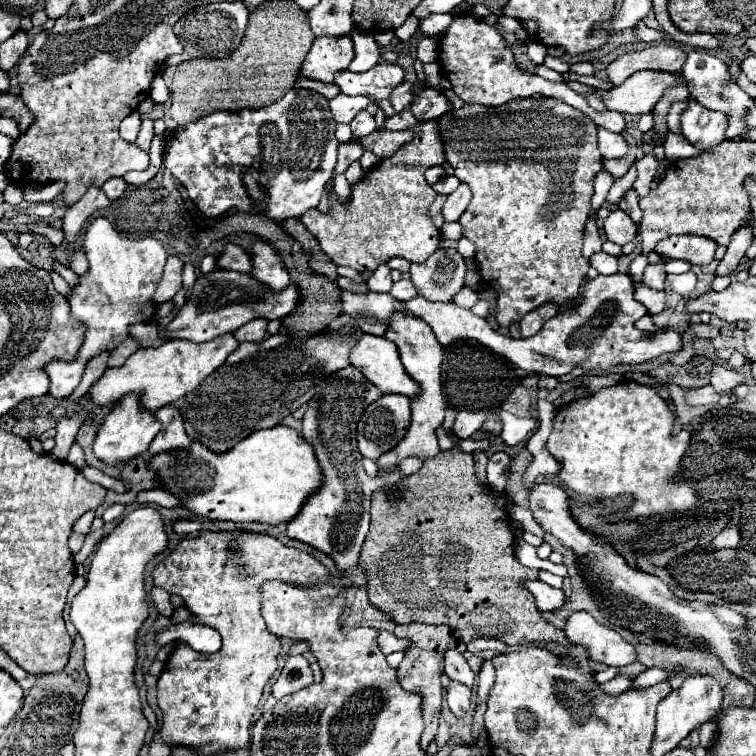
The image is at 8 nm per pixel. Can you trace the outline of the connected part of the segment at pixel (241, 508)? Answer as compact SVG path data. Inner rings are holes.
M276 425L248 435L230 453L212 453L192 441L188 449L156 453L148 459L158 473L160 489L180 499L182 507L206 519L282 523L296 517L304 499L322 483L314 449L292 427Z

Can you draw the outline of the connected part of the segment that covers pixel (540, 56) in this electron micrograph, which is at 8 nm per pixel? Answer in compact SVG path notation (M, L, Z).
M530 41L526 47L528 47L528 57L530 57L534 63L542 65L542 61L544 61L544 57L546 57L546 47L540 45L540 43L532 43L532 41Z

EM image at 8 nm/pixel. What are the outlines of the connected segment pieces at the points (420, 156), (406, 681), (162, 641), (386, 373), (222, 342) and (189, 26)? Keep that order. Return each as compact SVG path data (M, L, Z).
M436 121L422 123L412 143L402 145L390 159L380 161L364 175L364 179L352 185L352 197L348 203L338 201L336 193L330 191L328 213L310 209L304 213L302 223L336 265L352 267L360 273L368 275L382 261L392 257L422 263L436 249L440 249L440 231L434 227L428 215L428 209L436 199L436 191L426 183L424 171L432 165L442 165L444 161Z
M410 623L410 625L396 625L396 637L404 637L410 641L406 649L406 657L398 667L398 681L408 693L420 693L422 697L422 715L424 715L424 733L422 733L422 749L436 737L438 717L440 717L440 703L442 703L442 661L448 649L457 649L461 653L467 650L466 645L460 642L458 631L450 629L448 625L424 625L424 623Z
M178 623L168 625L156 633L156 645L166 647L176 639L182 639L190 643L190 647L198 653L216 653L220 649L220 633L206 625L194 625L194 623Z
M364 335L352 347L350 363L360 369L382 395L400 393L410 399L420 395L420 385L402 367L396 345L384 337Z
M228 333L208 343L192 341L168 341L158 349L138 349L126 359L122 367L108 367L100 379L90 385L90 401L96 407L112 407L128 393L140 393L140 407L148 413L180 399L182 395L196 389L214 369L218 369L230 351L238 347L238 341Z
M222 1L222 3L210 3L210 5L202 5L202 7L188 11L174 25L174 33L180 39L180 43L184 45L184 53L168 57L166 65L180 65L182 61L198 59L198 57L210 57L210 59L228 57L240 45L240 39L246 29L246 21L248 21L248 9L240 3Z

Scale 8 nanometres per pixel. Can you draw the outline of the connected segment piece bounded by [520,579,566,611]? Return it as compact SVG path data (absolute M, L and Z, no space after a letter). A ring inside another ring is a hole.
M538 579L534 581L522 581L520 585L524 585L524 589L528 589L534 597L536 597L536 607L540 611L552 611L552 609L560 609L566 601L564 597L564 591L562 589L556 589L556 587L550 587Z

